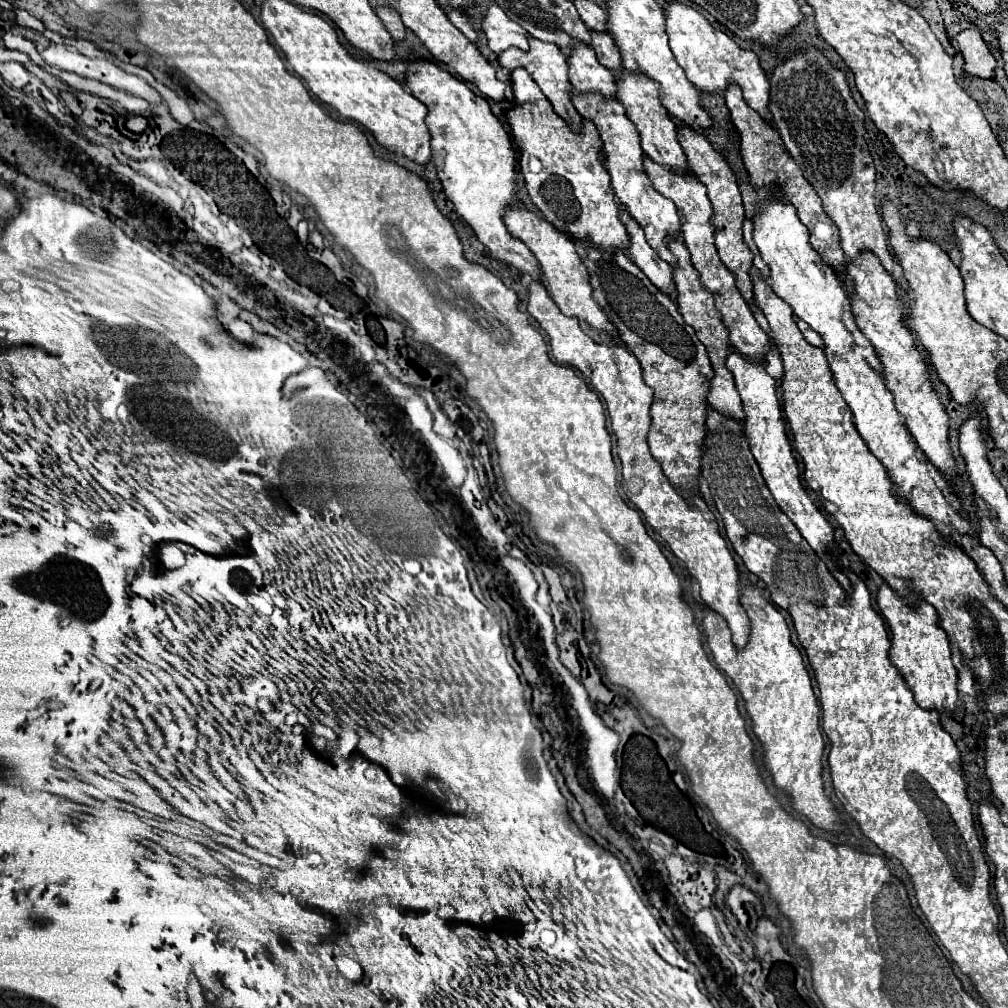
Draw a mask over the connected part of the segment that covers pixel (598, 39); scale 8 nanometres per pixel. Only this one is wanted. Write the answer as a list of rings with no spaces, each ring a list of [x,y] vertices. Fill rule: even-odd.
[[[590,29],[590,39],[592,39],[592,49],[596,51],[600,63],[604,63],[604,67],[612,69],[612,73],[616,75],[616,71],[622,71],[622,59],[618,53],[618,47],[614,45],[612,37],[606,31],[592,31]]]

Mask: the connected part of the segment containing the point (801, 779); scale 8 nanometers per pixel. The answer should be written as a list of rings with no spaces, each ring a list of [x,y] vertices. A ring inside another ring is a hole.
[[[740,581],[740,603],[742,607],[748,611],[750,617],[750,639],[746,643],[746,647],[736,647],[732,643],[732,633],[728,629],[726,619],[714,611],[708,605],[698,605],[698,609],[704,613],[702,619],[702,627],[708,635],[708,647],[714,653],[714,661],[716,665],[734,681],[734,685],[738,687],[738,691],[742,693],[744,701],[746,701],[746,711],[754,723],[754,733],[758,735],[758,739],[764,745],[764,763],[768,767],[768,771],[774,777],[776,787],[784,789],[790,797],[792,797],[792,805],[796,811],[804,813],[814,825],[828,829],[828,831],[842,831],[842,825],[838,823],[838,813],[834,811],[830,799],[824,795],[822,791],[822,753],[824,753],[824,737],[820,731],[820,707],[818,707],[818,697],[812,689],[812,681],[810,681],[810,673],[804,665],[804,655],[800,653],[800,649],[792,643],[792,631],[784,619],[784,615],[770,603],[764,599],[762,591],[756,585],[750,585],[748,581]]]

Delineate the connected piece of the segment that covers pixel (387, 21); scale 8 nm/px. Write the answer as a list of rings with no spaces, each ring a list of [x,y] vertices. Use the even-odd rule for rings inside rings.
[[[378,5],[376,7],[376,13],[378,13],[378,17],[382,19],[382,23],[384,23],[384,27],[388,29],[388,33],[394,37],[394,39],[404,39],[404,33],[406,33],[406,27],[404,27],[404,23],[402,23],[402,19],[400,19],[400,13],[396,13],[392,7],[386,7],[386,5]]]

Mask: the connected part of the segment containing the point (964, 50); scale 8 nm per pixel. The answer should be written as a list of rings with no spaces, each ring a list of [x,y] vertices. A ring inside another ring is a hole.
[[[964,29],[956,35],[956,41],[960,45],[960,53],[964,57],[964,69],[970,75],[978,75],[984,79],[994,77],[996,59],[990,53],[988,45],[984,43],[978,29]]]

